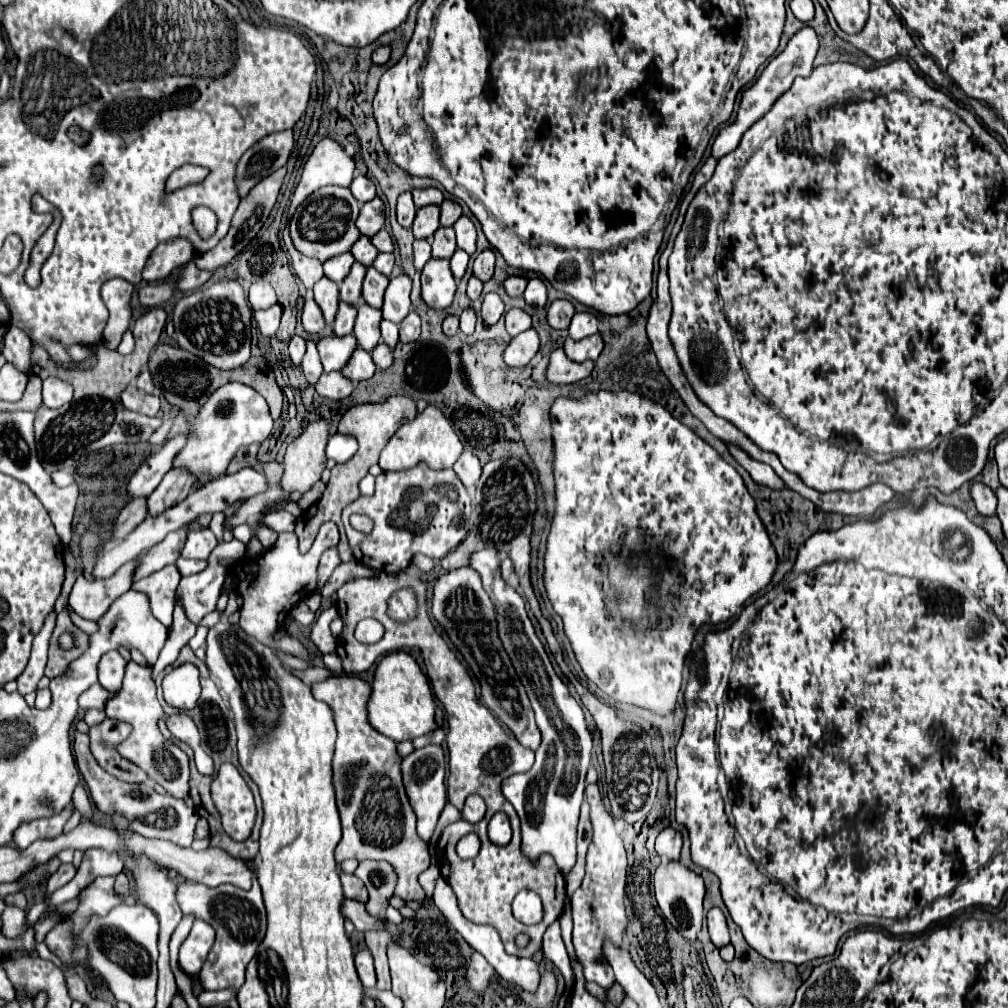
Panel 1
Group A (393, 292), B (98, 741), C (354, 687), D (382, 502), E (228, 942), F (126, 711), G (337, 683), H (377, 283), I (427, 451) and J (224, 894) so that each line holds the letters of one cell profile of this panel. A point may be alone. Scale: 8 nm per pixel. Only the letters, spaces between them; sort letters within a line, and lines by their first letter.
A
B
C G
D
E J
F
H
I

